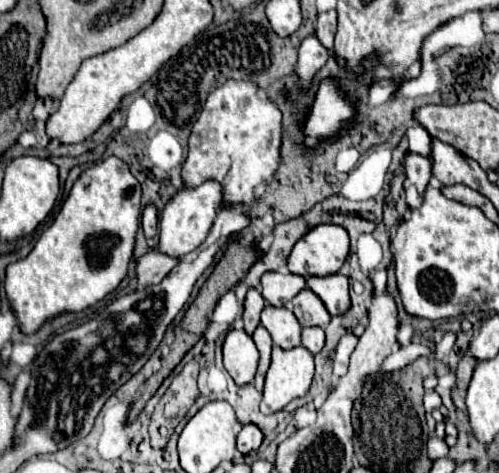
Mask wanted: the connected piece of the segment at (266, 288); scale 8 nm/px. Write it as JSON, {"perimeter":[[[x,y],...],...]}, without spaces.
{"perimeter":[[[269,271],[261,277],[261,295],[273,307],[287,305],[299,291],[305,289],[305,279],[293,273]]]}

